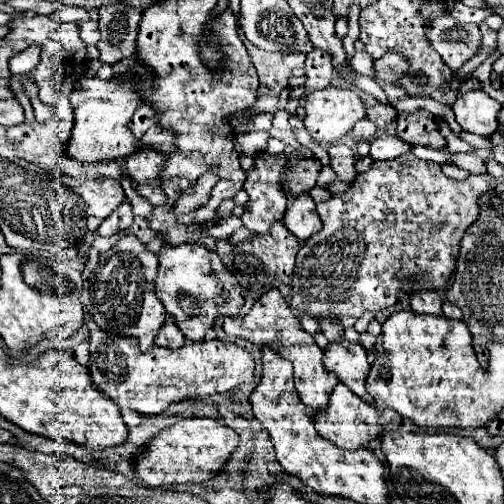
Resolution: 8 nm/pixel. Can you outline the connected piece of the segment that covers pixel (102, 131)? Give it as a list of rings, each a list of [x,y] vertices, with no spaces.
[[[129,69],[107,81],[99,77],[81,77],[75,83],[75,89],[69,95],[71,107],[75,111],[75,127],[67,143],[67,153],[79,161],[105,161],[105,159],[123,159],[141,147],[141,141],[129,131],[129,119],[137,107],[143,105],[143,99],[137,91],[135,75],[129,75]]]

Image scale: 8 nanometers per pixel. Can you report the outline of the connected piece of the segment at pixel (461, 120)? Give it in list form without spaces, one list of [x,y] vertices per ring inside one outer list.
[[[467,91],[461,93],[455,103],[451,105],[457,123],[461,129],[477,133],[477,135],[491,135],[497,131],[497,111],[501,103],[491,99],[485,91]]]

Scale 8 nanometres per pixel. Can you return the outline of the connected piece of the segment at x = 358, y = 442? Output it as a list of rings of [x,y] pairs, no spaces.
[[[337,383],[335,389],[329,393],[327,407],[315,413],[313,423],[315,423],[315,429],[321,435],[325,435],[325,439],[333,441],[343,449],[353,449],[353,447],[365,447],[367,441],[379,437],[381,431],[385,431],[385,427],[389,429],[397,427],[401,423],[401,415],[397,415],[397,411],[393,409],[377,409],[361,401],[357,395],[353,395],[353,391],[349,391],[349,387],[345,387],[343,383]]]

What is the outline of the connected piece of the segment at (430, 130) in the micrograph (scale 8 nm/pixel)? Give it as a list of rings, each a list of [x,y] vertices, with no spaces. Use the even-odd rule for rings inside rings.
[[[417,109],[413,113],[401,111],[397,117],[397,135],[411,145],[425,145],[431,149],[441,149],[445,145],[435,117],[425,109]]]

